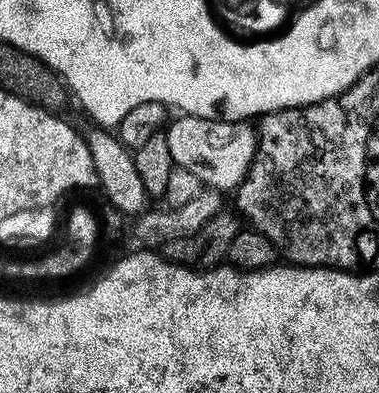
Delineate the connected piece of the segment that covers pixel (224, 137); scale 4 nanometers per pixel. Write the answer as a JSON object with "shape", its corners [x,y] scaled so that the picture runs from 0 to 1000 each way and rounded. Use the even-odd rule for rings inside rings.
{"shape":[[[480,290],[456,310],[459,303],[435,323],[433,338],[459,420],[507,438],[536,476],[583,489],[625,486],[649,455],[681,374],[673,323],[657,308],[596,310],[586,300],[530,300],[504,290]]]}

